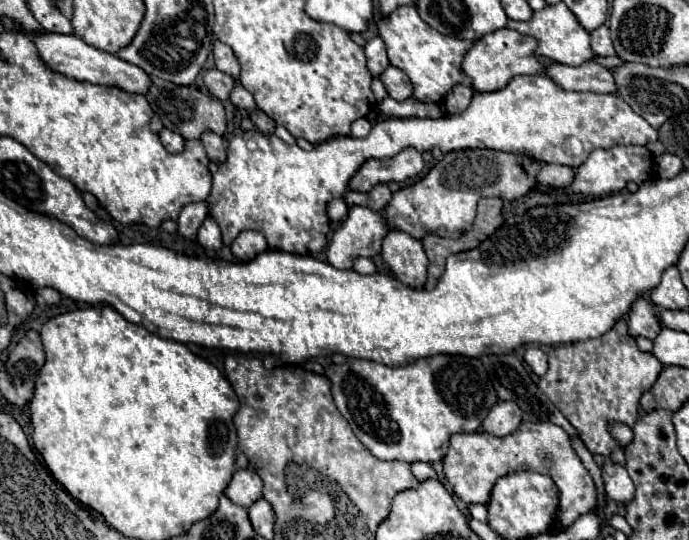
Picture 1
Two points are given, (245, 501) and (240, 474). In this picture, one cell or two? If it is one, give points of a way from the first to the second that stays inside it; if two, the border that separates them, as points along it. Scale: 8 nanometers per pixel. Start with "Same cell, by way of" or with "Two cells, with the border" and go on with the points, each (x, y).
Same cell, by way of (238, 488)

